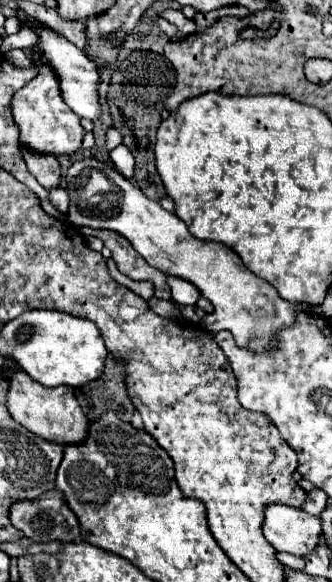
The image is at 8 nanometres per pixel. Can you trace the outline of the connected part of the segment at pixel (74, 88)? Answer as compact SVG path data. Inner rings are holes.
M36 21L36 25L38 25L40 43L32 47L32 53L40 53L40 59L44 63L50 63L54 67L54 71L58 71L58 77L62 79L62 97L64 97L66 105L80 117L100 119L102 117L102 105L100 105L100 93L98 93L100 71L98 71L96 63L92 63L92 59L84 51L80 51L76 45L72 45L62 35L54 33L48 27L40 27L40 21Z

